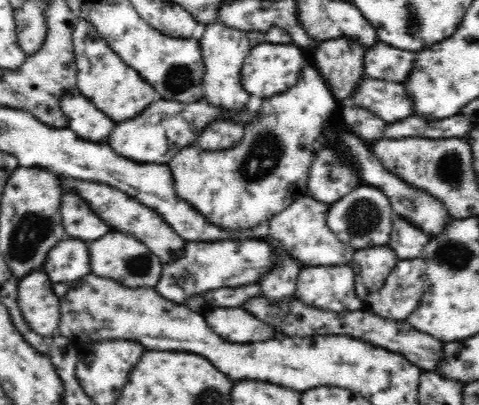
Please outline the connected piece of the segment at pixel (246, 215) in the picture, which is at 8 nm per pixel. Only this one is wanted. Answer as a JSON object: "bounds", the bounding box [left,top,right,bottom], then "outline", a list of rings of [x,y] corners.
{"bounds":[168,51,340,233],"outline":[[[309,51],[306,66],[300,72],[297,83],[285,93],[263,100],[260,118],[244,129],[243,139],[238,144],[223,151],[205,150],[197,145],[187,146],[168,161],[176,193],[211,224],[230,233],[243,233],[243,230],[256,228],[306,195],[311,163],[316,157],[313,143],[321,135],[323,127],[337,115],[339,108],[340,102],[315,68]]]}

